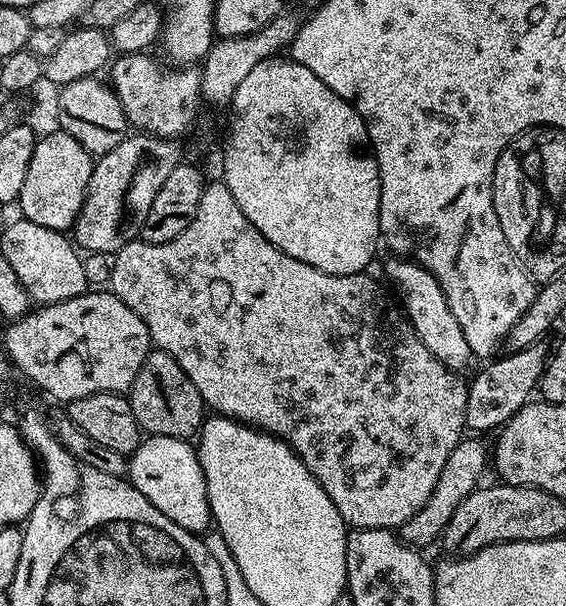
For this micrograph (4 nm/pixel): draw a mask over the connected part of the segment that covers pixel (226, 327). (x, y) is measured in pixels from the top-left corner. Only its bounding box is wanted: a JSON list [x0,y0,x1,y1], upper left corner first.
[109,181,469,529]

